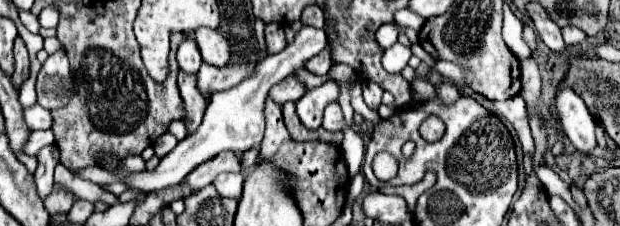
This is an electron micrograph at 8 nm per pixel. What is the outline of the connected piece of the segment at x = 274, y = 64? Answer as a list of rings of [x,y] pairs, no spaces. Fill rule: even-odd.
[[[304,25],[296,33],[292,45],[288,45],[284,51],[280,51],[276,55],[268,55],[262,61],[258,61],[256,69],[250,77],[246,77],[244,81],[240,81],[236,87],[232,87],[228,91],[214,93],[214,101],[210,97],[210,103],[204,113],[204,121],[198,127],[198,131],[194,131],[186,139],[178,141],[178,145],[166,157],[160,159],[160,165],[154,171],[130,175],[124,183],[130,189],[142,189],[146,193],[166,189],[166,187],[180,183],[194,167],[198,167],[200,163],[204,163],[208,159],[214,159],[222,151],[244,153],[250,147],[258,147],[262,141],[262,135],[264,135],[264,101],[268,99],[270,87],[280,83],[284,77],[294,75],[294,71],[302,69],[306,65],[306,61],[312,59],[314,55],[318,55],[326,45],[328,45],[328,41],[324,37],[324,29]]]

